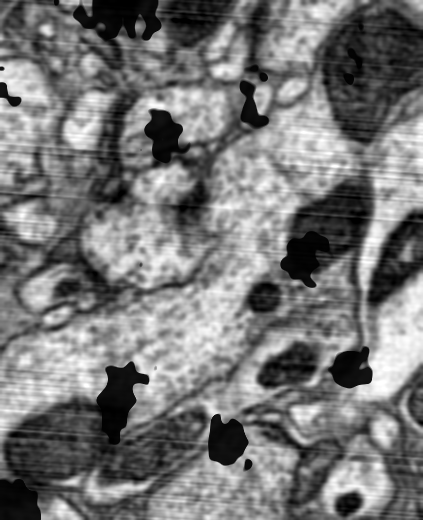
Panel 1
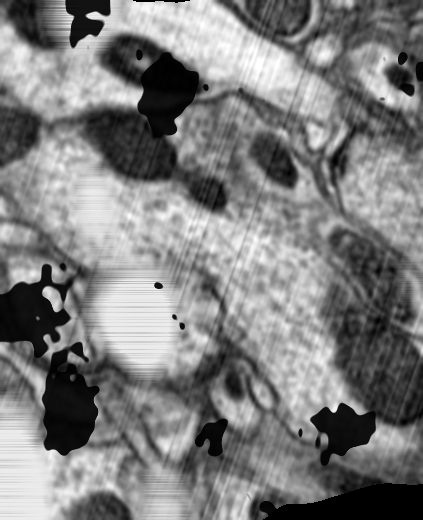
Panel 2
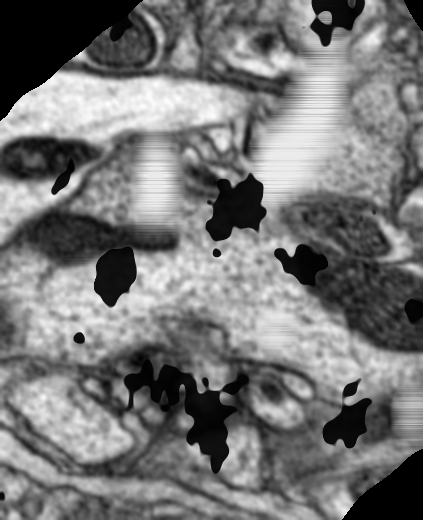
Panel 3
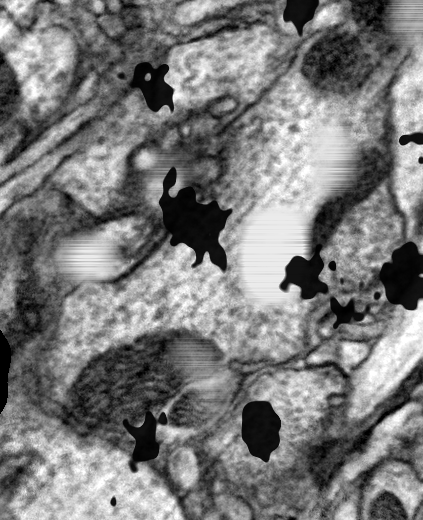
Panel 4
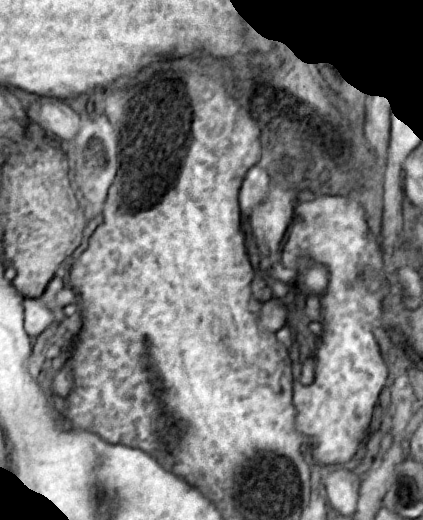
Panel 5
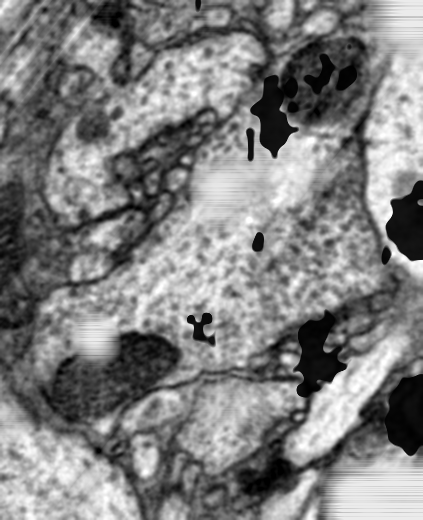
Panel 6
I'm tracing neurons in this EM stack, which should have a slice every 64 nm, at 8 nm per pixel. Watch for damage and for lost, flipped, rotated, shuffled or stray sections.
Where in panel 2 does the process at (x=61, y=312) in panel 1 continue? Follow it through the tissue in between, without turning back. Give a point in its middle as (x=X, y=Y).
(x=264, y=394)

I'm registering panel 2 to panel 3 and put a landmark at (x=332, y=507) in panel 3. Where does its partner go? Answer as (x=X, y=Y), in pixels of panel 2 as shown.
(x=229, y=512)

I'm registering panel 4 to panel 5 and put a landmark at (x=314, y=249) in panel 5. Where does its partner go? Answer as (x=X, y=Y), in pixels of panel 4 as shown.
(x=125, y=179)

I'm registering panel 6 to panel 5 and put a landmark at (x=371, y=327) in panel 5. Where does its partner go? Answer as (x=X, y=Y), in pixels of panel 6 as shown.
(x=128, y=93)

